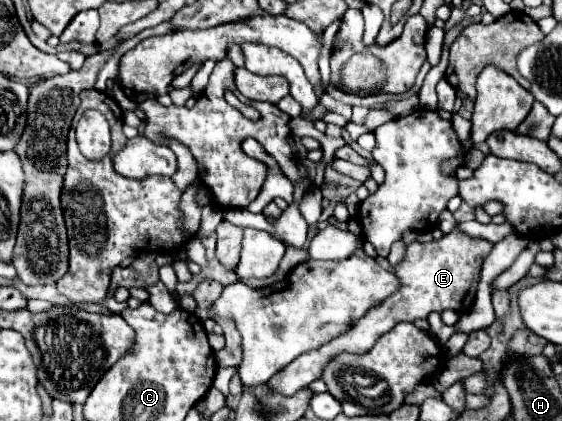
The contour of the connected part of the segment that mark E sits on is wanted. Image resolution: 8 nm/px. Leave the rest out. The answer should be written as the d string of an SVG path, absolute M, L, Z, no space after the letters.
M458 229L450 231L448 235L444 235L438 241L430 241L430 243L414 241L414 243L410 243L406 247L404 259L394 269L394 275L400 281L398 291L392 293L390 297L386 297L384 301L376 303L372 309L368 309L366 315L362 319L358 319L356 323L352 323L346 333L330 339L328 343L324 343L318 349L302 353L302 357L296 357L286 369L276 373L268 381L268 387L276 393L290 397L298 389L320 379L324 369L328 367L328 363L332 359L336 359L340 353L362 355L362 353L370 351L374 341L382 333L390 331L396 323L402 323L402 321L412 323L416 319L428 319L428 315L432 311L442 313L446 309L452 309L458 313L468 313L472 307L472 301L474 301L474 293L478 289L480 265L482 265L484 257L490 253L490 249L492 249L492 243L489 241L468 237L466 233L460 233Z

